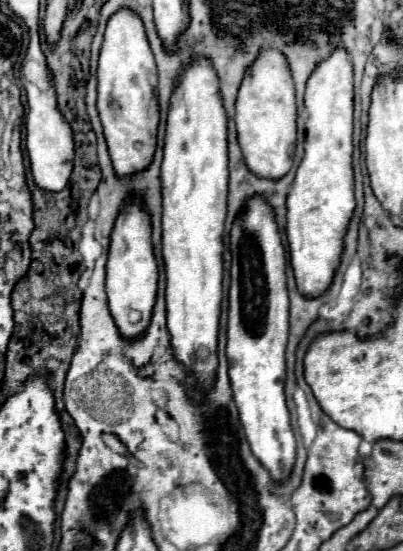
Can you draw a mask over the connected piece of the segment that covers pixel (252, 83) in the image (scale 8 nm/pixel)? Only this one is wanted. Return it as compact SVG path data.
M262 48L254 66L246 70L236 100L236 128L238 142L246 166L256 176L282 178L294 162L296 148L296 90L286 66L286 56L276 48Z

